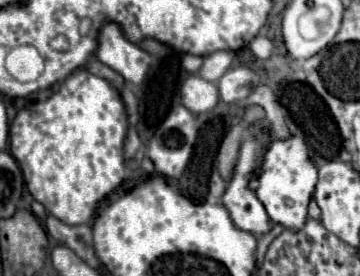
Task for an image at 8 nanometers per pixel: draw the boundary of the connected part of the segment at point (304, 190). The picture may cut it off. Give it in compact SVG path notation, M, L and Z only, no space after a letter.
M290 137L288 141L274 141L266 151L266 159L262 171L256 179L250 181L250 187L256 191L258 199L264 203L270 219L274 223L282 223L284 227L298 231L306 221L308 201L314 193L314 185L318 179L316 165L308 159L308 149L300 137Z

